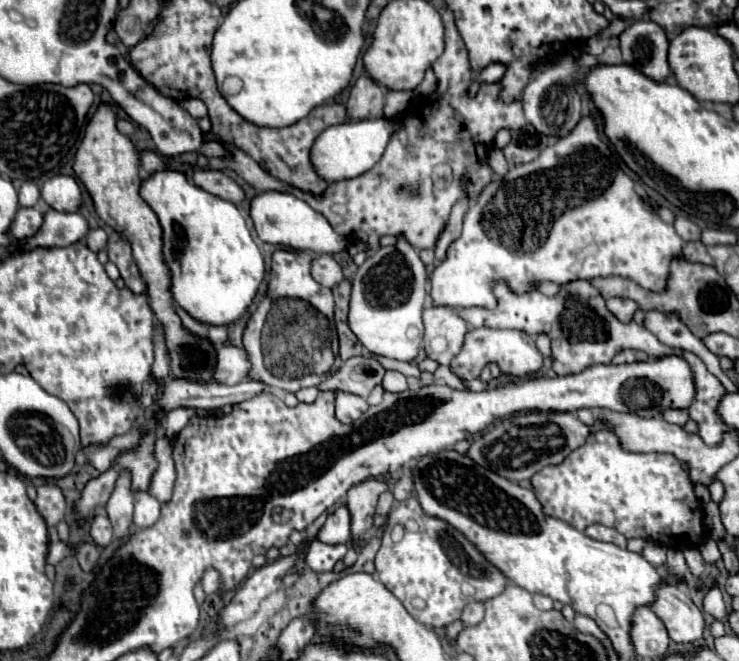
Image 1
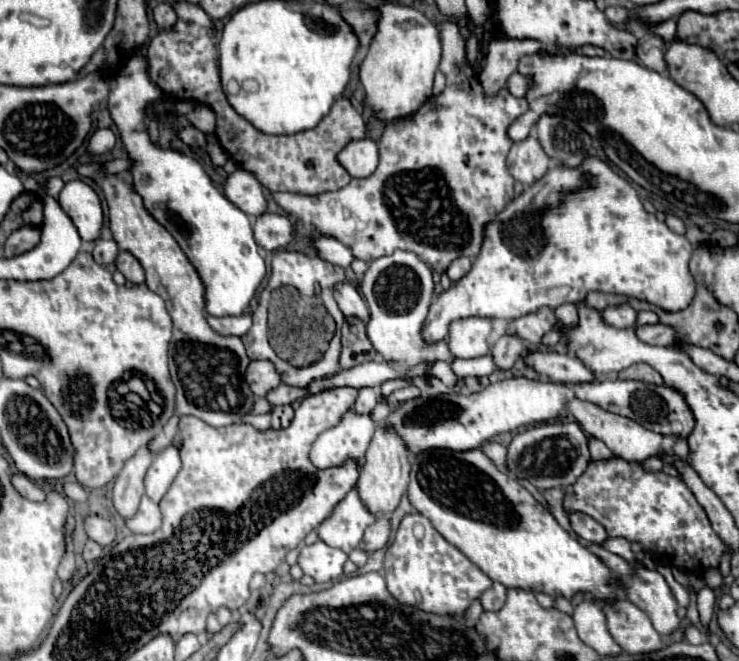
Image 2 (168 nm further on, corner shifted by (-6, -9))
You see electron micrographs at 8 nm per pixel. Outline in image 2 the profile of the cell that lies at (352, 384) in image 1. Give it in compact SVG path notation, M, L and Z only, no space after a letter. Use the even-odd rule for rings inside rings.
M362 387L362 389L358 389L358 399L354 403L354 411L370 413L376 403L378 403L378 397L376 397L374 389L372 387Z

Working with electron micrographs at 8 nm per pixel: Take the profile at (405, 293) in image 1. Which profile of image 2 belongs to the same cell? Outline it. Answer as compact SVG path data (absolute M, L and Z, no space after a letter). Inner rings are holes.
M394 251L392 255L372 261L360 283L360 291L370 309L370 321L366 323L368 339L384 361L410 369L420 363L450 363L454 359L446 347L446 341L430 343L422 335L424 317L428 315L428 307L434 297L434 281L430 267L414 253Z

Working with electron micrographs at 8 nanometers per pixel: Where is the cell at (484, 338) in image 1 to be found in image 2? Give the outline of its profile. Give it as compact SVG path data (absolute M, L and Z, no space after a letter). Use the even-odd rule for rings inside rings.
M532 351L522 359L538 375L544 375L554 383L586 383L594 379L578 357L560 355L554 351Z

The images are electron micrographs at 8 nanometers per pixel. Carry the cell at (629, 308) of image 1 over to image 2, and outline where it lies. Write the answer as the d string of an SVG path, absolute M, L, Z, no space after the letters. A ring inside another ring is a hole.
M628 303L618 305L618 307L606 307L602 311L602 317L612 327L634 327L636 325L636 311Z

